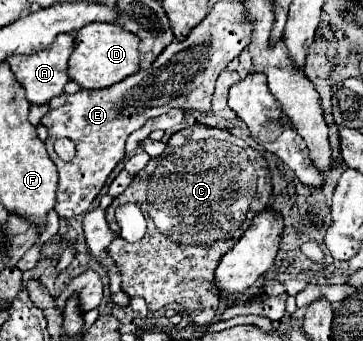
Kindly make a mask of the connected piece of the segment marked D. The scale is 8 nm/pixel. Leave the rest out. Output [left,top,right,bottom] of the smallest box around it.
[69,29,139,89]

